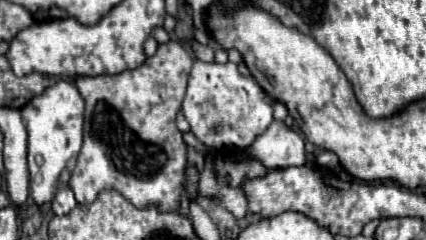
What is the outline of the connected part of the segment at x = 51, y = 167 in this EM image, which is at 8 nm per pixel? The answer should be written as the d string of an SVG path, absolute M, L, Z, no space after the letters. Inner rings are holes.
M59 80L49 86L45 94L33 98L21 110L27 134L29 134L29 192L37 206L47 204L55 194L55 184L69 158L73 158L81 150L83 140L83 98L73 82ZM35 156L43 156L43 166L35 164Z

